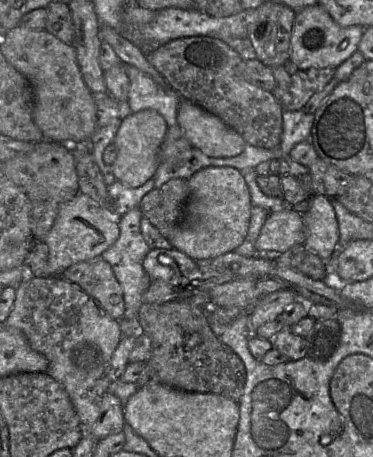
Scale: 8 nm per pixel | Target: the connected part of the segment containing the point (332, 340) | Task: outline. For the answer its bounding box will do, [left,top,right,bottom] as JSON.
[306,319,341,361]

